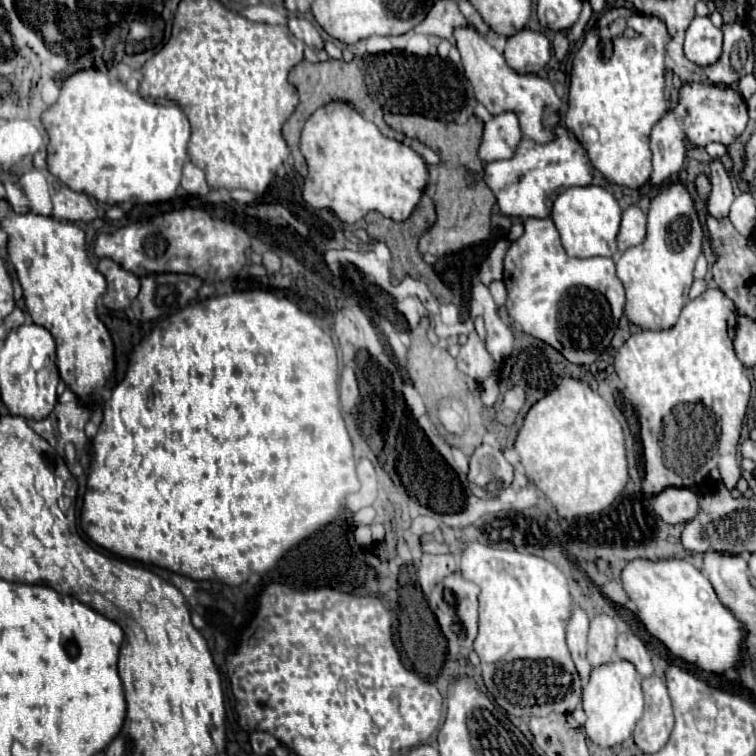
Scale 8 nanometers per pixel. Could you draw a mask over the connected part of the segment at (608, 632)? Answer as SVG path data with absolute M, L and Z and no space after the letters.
M607 614L595 616L589 628L589 652L587 652L589 664L601 666L611 662L615 656L615 640L617 640L617 626L613 618Z

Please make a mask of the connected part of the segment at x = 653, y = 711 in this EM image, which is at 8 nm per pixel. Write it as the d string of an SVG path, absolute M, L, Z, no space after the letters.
M657 676L645 678L643 694L645 694L645 712L635 726L633 738L641 752L653 754L653 752L659 752L671 736L673 710L671 710L667 686L661 678Z

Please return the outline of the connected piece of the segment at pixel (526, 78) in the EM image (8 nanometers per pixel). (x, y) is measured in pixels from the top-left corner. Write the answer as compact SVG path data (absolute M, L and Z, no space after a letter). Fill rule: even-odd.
M459 28L455 32L455 38L457 38L457 50L459 50L461 60L463 60L465 76L473 84L477 102L481 102L489 110L489 114L491 116L497 116L501 112L517 114L521 132L527 138L531 138L539 144L545 144L551 138L555 138L553 128L561 121L562 102L554 87L551 86L551 82L537 76L537 74L517 74L517 72L513 72L507 66L503 54L499 54L473 28ZM543 117L547 117L549 124L545 124L545 118Z

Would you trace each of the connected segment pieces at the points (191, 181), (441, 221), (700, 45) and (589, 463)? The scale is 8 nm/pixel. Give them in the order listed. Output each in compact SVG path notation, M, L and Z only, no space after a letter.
M185 162L183 166L183 178L181 178L181 188L191 194L191 196L205 196L209 192L209 186L205 182L205 174L201 168L197 168L195 164L191 162Z
M387 114L385 122L409 138L417 138L429 144L439 154L439 164L435 172L431 172L425 192L435 202L437 220L435 224L423 232L419 238L419 252L443 256L449 252L457 252L465 246L483 242L489 238L489 216L495 204L495 194L483 182L483 162L477 156L477 148L483 136L483 120L471 116L465 124L455 122L439 122L433 118L417 116L417 114Z
M695 16L685 36L685 56L697 66L711 66L721 58L723 34L711 20Z
M563 378L553 392L529 408L523 428L515 440L515 452L521 458L527 478L549 498L559 516L565 520L577 518L577 514L593 514L607 508L619 496L629 478L621 424L599 394L593 392L589 384L575 378Z

